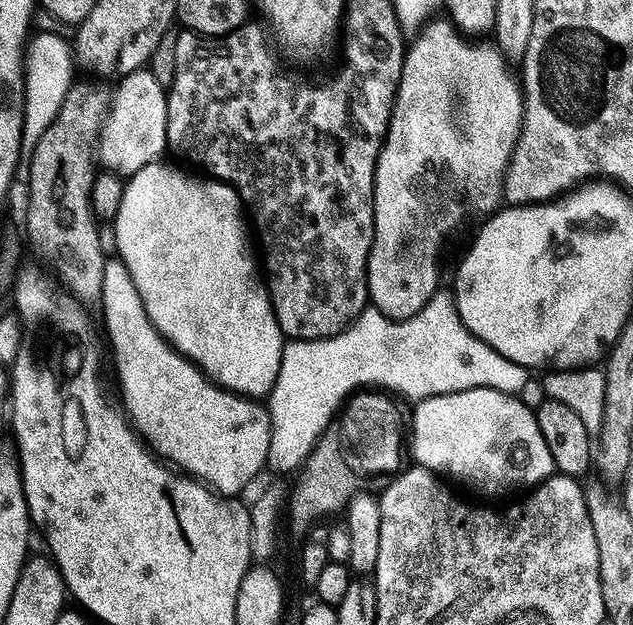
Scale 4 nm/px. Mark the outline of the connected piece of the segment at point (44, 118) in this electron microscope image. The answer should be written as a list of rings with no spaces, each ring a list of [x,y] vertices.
[[[38,35],[29,40],[24,51],[24,90],[26,104],[22,110],[22,153],[18,157],[17,182],[30,182],[30,158],[36,149],[36,141],[44,137],[44,129],[52,125],[56,113],[66,96],[74,75],[74,63],[66,52],[66,43],[58,35]]]

